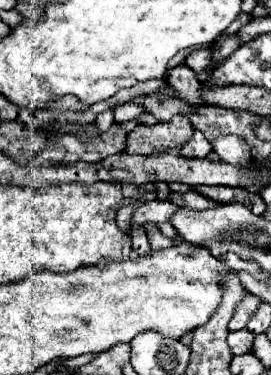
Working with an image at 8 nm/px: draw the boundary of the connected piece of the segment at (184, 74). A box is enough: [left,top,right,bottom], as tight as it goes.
[168,65,200,107]

